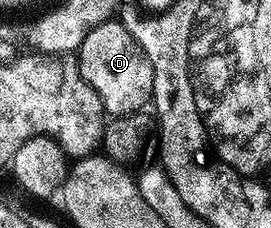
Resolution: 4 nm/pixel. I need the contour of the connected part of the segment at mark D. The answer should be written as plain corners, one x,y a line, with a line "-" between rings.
113,18
94,26
86,38
82,38
78,49
78,63
82,78
102,98
102,106
109,117
129,116
149,107
154,90
154,66
146,58
146,50
121,24

